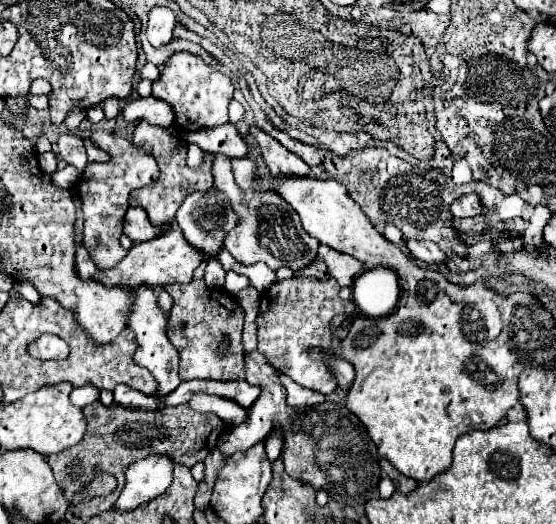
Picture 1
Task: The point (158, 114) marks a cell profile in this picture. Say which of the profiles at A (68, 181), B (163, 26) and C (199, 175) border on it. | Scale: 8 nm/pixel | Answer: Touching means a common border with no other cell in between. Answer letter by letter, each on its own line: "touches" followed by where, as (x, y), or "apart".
A: apart
B: apart
C: touches (155, 124)

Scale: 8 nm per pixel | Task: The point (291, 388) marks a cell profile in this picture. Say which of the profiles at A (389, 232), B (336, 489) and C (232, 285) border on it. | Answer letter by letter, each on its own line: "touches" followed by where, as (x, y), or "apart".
A: apart
B: touches (285, 390)
C: apart

